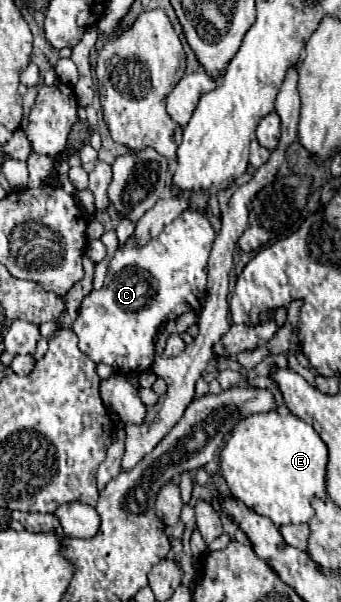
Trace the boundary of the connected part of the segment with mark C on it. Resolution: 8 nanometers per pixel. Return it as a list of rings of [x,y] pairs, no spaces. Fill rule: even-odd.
[[[193,210],[163,228],[147,246],[137,248],[133,238],[117,248],[109,262],[101,290],[83,298],[71,330],[79,338],[79,350],[93,362],[111,366],[117,374],[141,374],[151,368],[155,358],[155,336],[159,328],[183,312],[199,312],[205,302],[207,258],[215,232],[209,220]]]

